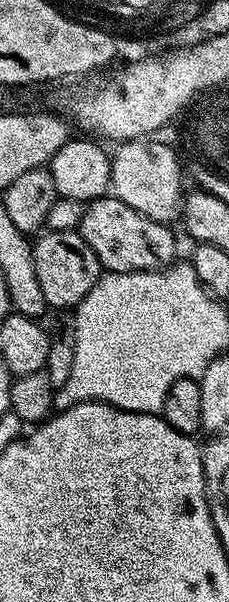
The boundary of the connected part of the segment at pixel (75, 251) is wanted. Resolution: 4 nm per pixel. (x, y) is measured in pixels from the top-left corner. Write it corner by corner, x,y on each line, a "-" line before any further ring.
48,230
41,233
35,239
32,255
34,256
34,276
38,276
38,285
42,288
42,296
46,296
49,307
57,311
64,312
69,308
79,306
83,298
92,291
94,284
102,277
102,267
98,256
94,256
94,251
86,240
76,230

